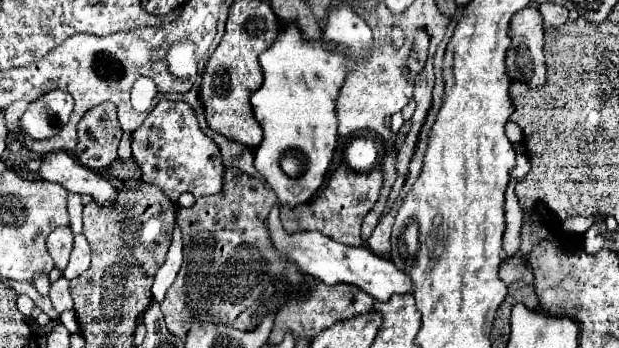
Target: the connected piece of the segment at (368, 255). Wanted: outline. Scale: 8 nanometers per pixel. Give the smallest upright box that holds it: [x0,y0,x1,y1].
[269,206,411,302]

